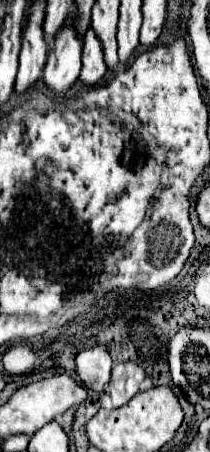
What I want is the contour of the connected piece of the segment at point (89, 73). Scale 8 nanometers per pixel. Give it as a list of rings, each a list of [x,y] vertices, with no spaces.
[[[92,26],[86,30],[84,34],[84,50],[82,50],[82,72],[80,72],[80,80],[84,84],[94,86],[96,82],[102,80],[102,76],[106,74],[106,62],[104,62],[104,48],[102,42],[98,40],[98,36],[94,34]]]

